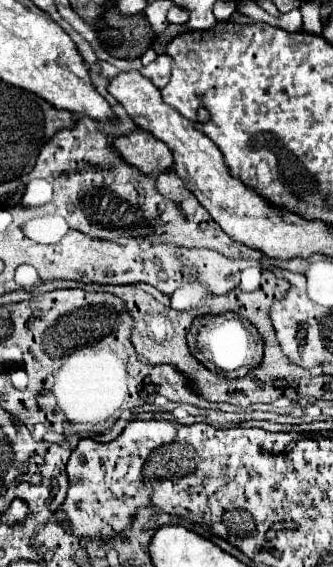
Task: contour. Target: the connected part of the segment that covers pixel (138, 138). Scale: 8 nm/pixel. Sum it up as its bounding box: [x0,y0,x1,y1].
[112,128,172,176]

